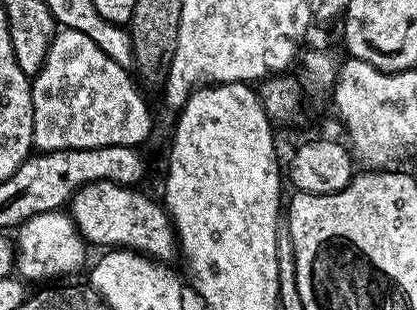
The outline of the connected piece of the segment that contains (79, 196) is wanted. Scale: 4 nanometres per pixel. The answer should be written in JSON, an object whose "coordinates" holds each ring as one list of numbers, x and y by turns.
{"coordinates":[[101,180,80,190,68,205,68,215,87,245,110,244,114,250,141,252,159,262,170,262,179,255,178,237,174,235,174,221,161,203,148,197,138,197,133,187]]}

